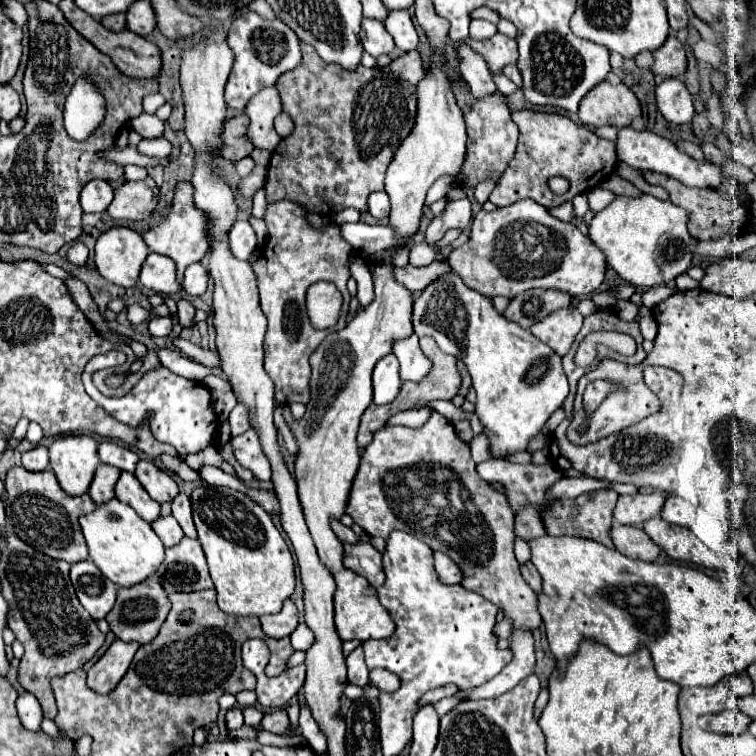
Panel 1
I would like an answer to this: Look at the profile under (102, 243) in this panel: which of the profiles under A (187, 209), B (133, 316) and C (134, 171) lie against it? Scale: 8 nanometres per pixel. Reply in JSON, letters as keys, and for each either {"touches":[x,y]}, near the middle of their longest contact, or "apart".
{"A":{"touches":[145,242]},"B":"apart","C":"apart"}

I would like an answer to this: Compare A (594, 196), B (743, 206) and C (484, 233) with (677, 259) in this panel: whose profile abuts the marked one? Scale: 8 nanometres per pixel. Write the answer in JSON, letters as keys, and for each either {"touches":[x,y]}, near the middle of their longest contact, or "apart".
{"A":{"touches":[606,205]},"B":{"touches":[688,217]},"C":{"touches":[599,249]}}

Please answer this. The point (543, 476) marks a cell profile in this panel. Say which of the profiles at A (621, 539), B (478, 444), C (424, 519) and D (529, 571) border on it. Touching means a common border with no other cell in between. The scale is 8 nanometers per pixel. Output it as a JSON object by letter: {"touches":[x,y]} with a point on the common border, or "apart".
{"A":"apart","B":{"touches":[485,460]},"C":{"touches":[481,476]},"D":"apart"}

